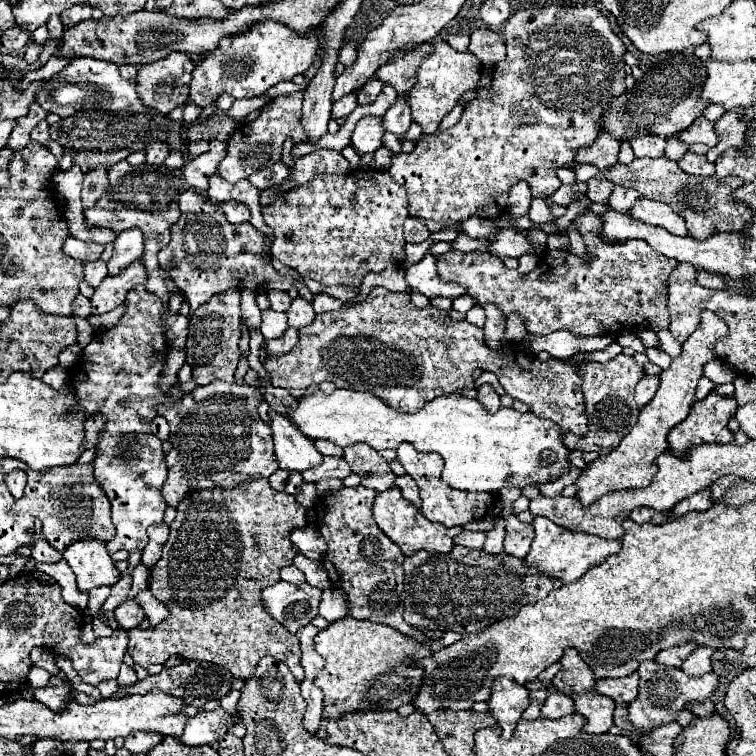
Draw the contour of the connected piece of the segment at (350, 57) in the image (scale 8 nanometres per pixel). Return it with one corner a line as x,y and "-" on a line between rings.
347,42
347,44
341,48
339,56
341,56
341,64
345,64
345,66
351,66
351,64
355,62
355,56
357,56
355,42

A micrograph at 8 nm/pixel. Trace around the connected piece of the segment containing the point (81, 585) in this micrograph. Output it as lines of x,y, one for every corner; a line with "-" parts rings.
101,540
75,542
63,552
63,558
77,576
79,592
89,592
99,586
113,586
117,582
119,570

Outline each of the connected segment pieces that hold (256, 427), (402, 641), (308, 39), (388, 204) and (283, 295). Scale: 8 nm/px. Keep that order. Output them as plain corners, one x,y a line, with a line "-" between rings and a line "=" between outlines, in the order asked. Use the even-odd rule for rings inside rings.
215,382
207,388
195,388
193,392
185,394
181,400
171,404
159,404
157,414
165,416
171,424
171,438
173,450
165,456
169,466
169,476
163,486
163,498
169,506
177,506
183,496
193,490
213,490
213,488
233,488
247,478
269,478
279,466
275,462
273,452
273,436
271,428
259,418
257,406
261,400
259,388
251,388
247,384
229,384
229,382
=
351,616
335,620
315,638
315,650
325,658
323,672
315,684
325,694
325,706
337,706
339,712
353,710
397,710
413,702
423,686
423,668
405,664
405,658
419,660
431,654
431,648
387,624
355,620
=
261,20
235,36
219,40
219,46
193,68
189,100
201,108
215,102
223,92
233,98
255,98
265,94
279,82
289,82
297,74
305,74
317,58
317,32
297,34
275,20
=
353,170
347,174
323,174
295,188
286,196
274,199
262,208
263,222
273,228
273,258
293,268
299,276
311,278
323,286
357,288
365,274
383,272
401,266
405,260
403,222
407,220
407,194
389,172
383,170
=
275,290
275,292
269,292
267,296
269,296
271,308
273,308
275,312
287,312
287,308
291,306
291,296
289,296
287,292

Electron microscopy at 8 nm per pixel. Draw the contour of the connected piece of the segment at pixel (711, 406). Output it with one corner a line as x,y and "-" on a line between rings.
715,390
703,400
697,400
689,416
679,422
667,436
673,454
683,456
689,446
697,444
729,444
733,442
733,432
727,428
729,418
735,414
735,398
721,396

